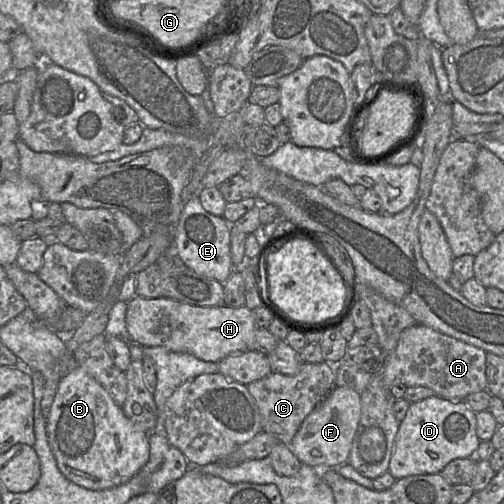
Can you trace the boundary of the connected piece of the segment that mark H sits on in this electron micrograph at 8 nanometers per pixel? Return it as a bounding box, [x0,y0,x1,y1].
[126,295,256,362]

